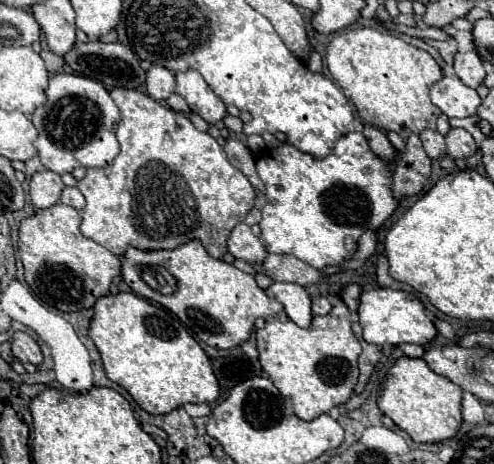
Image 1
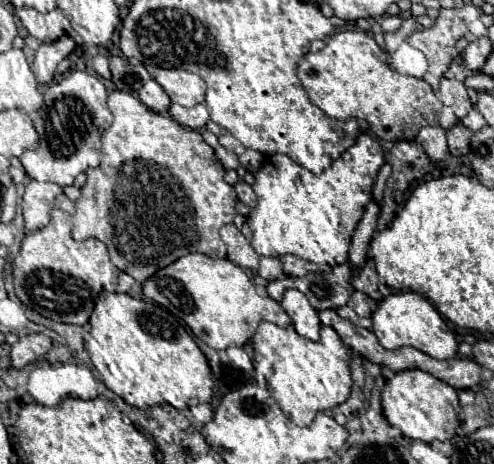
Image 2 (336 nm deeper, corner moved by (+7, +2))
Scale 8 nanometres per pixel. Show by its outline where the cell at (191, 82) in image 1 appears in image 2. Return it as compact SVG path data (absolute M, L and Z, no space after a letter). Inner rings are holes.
M156 69L154 79L164 87L172 103L178 103L182 107L204 103L206 83L196 73L184 69Z

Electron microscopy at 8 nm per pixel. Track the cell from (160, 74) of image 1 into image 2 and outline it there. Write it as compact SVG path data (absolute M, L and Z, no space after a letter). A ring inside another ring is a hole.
M150 79L148 83L142 85L142 89L138 91L138 97L146 107L150 107L156 113L166 113L170 107L170 99L168 99L166 91L154 79Z

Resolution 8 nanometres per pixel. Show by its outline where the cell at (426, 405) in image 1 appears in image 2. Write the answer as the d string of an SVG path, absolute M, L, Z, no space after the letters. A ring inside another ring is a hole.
M420 369L398 371L386 381L382 389L382 411L392 427L398 427L410 439L424 443L448 441L456 435L456 427L460 425L460 401L456 389Z

